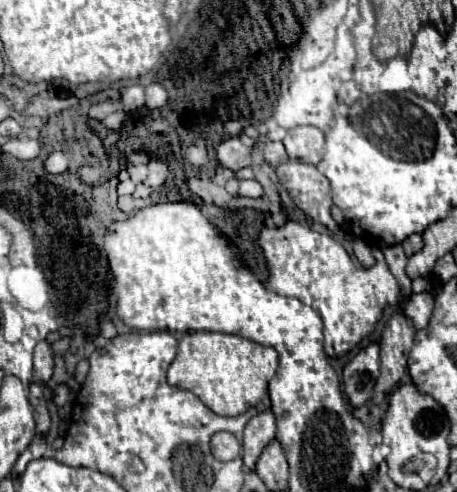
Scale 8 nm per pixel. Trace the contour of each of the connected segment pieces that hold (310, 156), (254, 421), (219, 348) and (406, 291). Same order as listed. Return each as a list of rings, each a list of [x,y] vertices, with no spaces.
[[[297,126],[287,132],[283,144],[285,144],[289,156],[301,158],[309,164],[317,164],[317,162],[321,162],[325,134],[321,130],[317,130],[315,126]]]
[[[261,412],[253,416],[243,434],[243,462],[247,468],[255,468],[255,462],[261,454],[261,450],[275,438],[275,416],[271,412]]]
[[[189,332],[177,346],[177,356],[169,366],[167,382],[177,388],[191,390],[209,410],[219,416],[239,416],[267,394],[267,384],[277,372],[277,352],[271,346],[261,346],[259,342],[247,340],[243,336],[219,334],[219,332]]]
[[[400,244],[387,246],[387,248],[383,248],[383,254],[388,268],[391,268],[393,276],[397,278],[397,282],[399,282],[399,286],[403,290],[403,296],[409,296],[411,294],[411,280],[405,274],[408,257],[403,248],[401,248]]]

